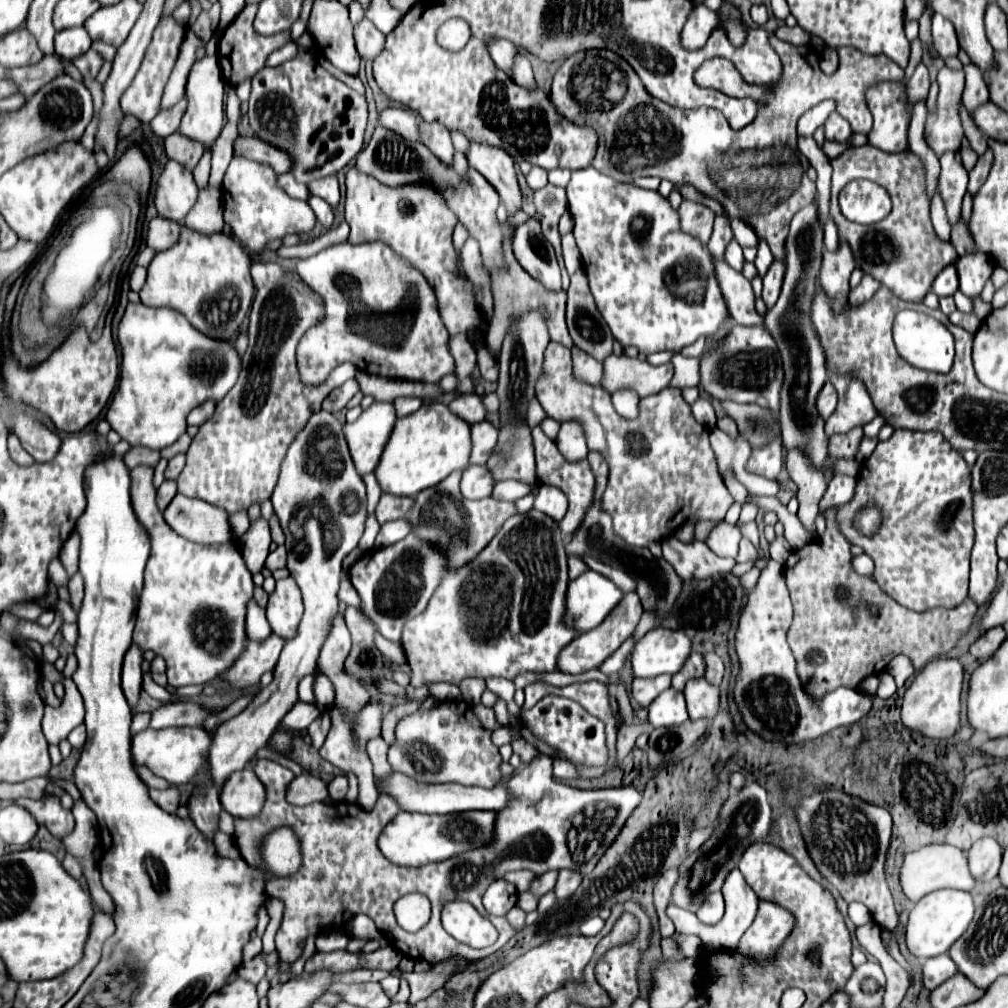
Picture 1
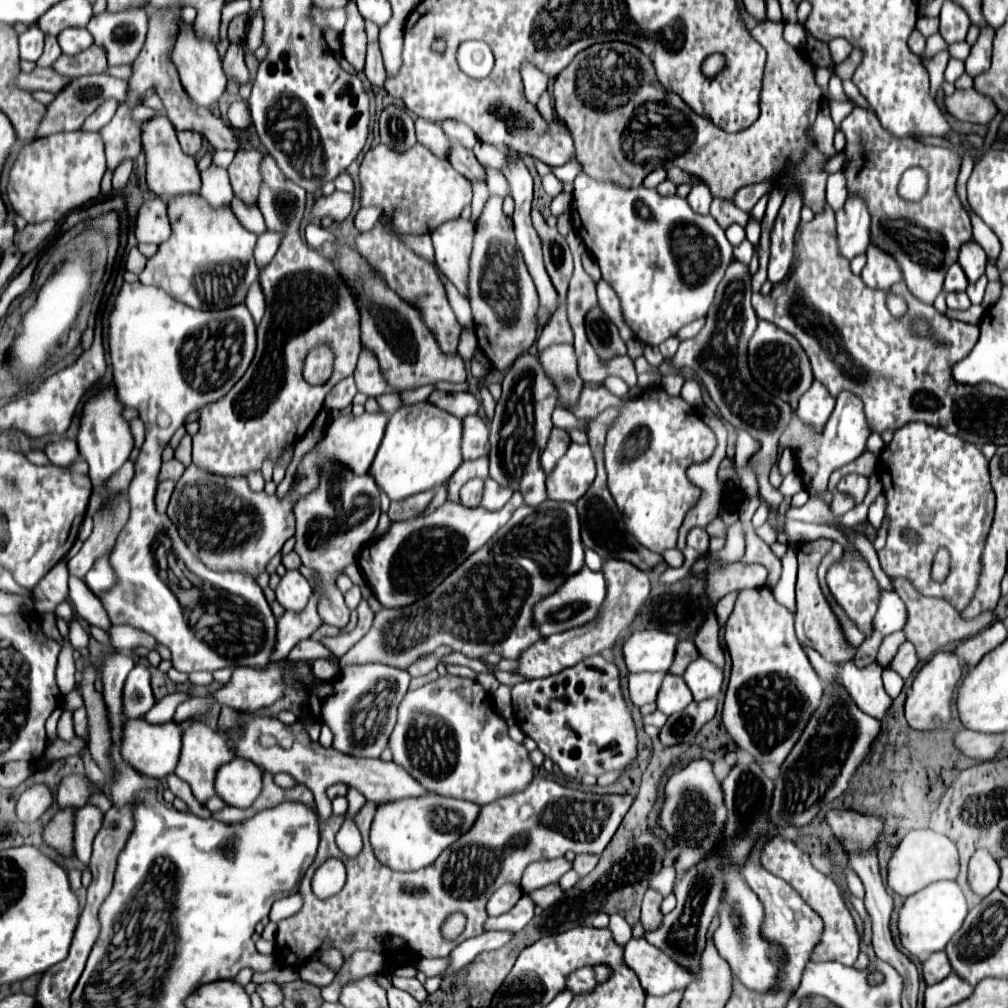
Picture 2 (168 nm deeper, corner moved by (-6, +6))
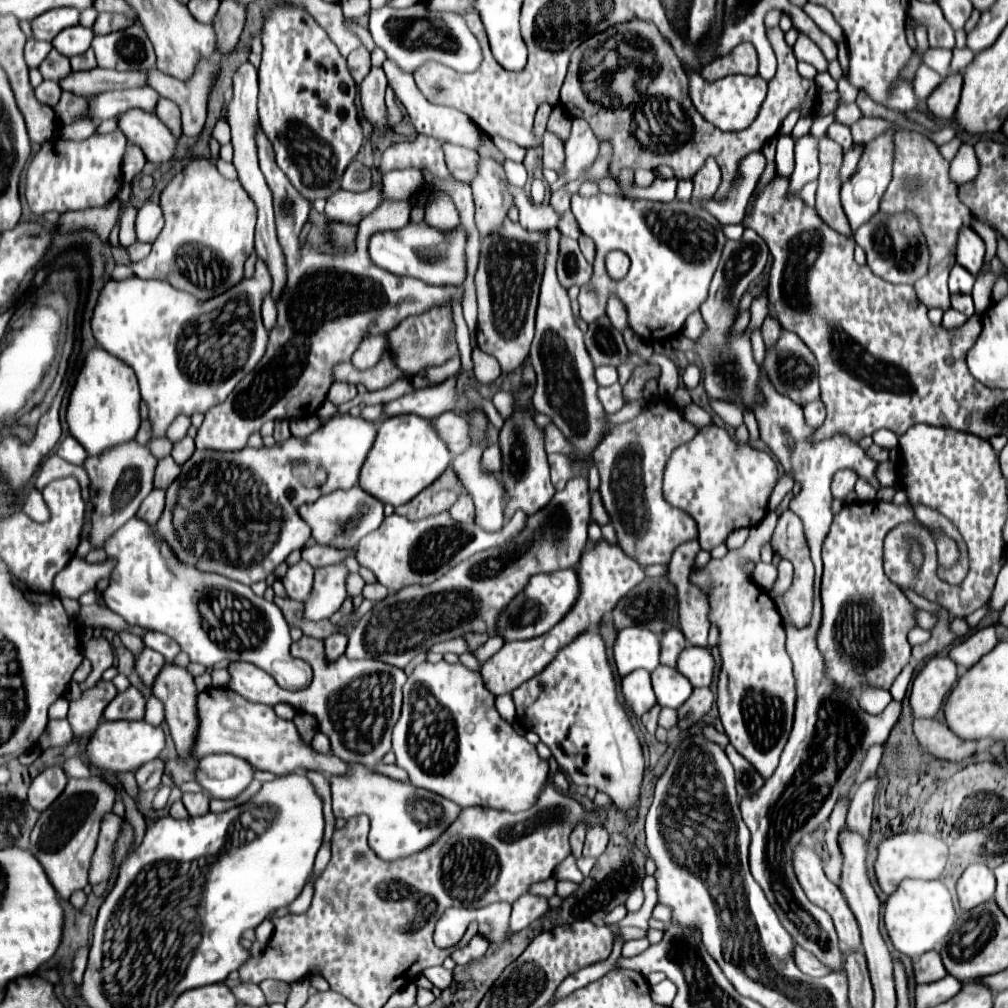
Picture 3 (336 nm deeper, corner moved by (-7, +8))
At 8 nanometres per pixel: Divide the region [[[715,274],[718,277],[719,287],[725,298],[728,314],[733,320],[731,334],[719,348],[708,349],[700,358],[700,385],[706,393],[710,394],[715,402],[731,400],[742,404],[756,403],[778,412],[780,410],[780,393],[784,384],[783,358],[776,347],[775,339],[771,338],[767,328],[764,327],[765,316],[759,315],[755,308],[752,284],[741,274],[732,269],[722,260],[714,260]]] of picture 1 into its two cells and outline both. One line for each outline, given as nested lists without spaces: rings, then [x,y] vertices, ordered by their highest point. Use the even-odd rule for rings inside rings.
[[[715,259],[714,263],[715,274],[733,325],[764,326],[765,316],[759,315],[754,305],[752,284],[725,261]]]
[[[733,325],[726,341],[719,348],[708,349],[700,358],[700,385],[715,402],[756,403],[778,412],[783,384],[783,358],[764,326]]]

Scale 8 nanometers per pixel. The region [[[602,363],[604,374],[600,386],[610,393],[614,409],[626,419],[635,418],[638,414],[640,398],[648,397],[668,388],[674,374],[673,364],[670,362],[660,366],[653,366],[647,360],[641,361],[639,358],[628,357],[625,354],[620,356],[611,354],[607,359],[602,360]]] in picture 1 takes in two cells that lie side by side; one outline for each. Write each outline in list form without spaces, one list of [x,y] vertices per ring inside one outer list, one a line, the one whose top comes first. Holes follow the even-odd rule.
[[[611,354],[602,360],[604,374],[601,388],[612,394],[618,389],[635,390],[639,398],[648,397],[668,388],[674,374],[673,364],[653,366],[647,360]]]
[[[629,388],[618,389],[610,394],[614,409],[619,415],[626,417],[626,419],[635,418],[638,414],[638,404],[640,401],[638,393]]]

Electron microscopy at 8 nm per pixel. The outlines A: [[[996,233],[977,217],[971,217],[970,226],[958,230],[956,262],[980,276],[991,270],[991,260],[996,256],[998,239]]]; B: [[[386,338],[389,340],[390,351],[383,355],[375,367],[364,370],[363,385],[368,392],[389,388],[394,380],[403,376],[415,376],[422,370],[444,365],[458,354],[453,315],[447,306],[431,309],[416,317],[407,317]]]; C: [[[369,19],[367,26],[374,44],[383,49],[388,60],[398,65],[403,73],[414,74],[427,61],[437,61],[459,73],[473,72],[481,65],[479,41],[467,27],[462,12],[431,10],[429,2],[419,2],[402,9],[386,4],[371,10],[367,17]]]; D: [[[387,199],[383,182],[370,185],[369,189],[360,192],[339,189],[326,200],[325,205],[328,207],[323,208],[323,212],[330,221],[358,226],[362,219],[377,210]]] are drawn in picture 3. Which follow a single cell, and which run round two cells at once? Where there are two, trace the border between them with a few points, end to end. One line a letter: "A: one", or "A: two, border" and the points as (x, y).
A: two, border (970, 225), (984, 243), (982, 265), (977, 272), (979, 275)
B: two, border (390, 350), (396, 365), (406, 375)
C: one
D: one

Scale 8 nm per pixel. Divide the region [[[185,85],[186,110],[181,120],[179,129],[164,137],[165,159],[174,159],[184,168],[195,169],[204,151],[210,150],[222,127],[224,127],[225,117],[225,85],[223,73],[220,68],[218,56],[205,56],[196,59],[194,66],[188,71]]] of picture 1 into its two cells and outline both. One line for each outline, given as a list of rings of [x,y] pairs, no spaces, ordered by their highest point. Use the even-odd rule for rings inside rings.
[[[205,56],[196,59],[194,66],[188,71],[185,85],[186,110],[181,120],[178,131],[185,137],[199,141],[206,150],[210,150],[222,127],[225,117],[225,85],[223,73],[220,68],[218,56]]]
[[[178,130],[168,135],[168,137],[164,137],[164,146],[163,155],[165,159],[174,159],[191,172],[193,172],[201,156],[204,155],[204,151],[206,151],[202,143],[185,137]]]

